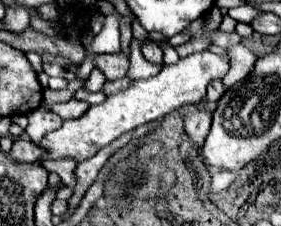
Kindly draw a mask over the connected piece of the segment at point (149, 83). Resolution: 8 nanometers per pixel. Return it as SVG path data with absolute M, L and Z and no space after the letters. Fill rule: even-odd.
M211 51L193 53L183 59L179 59L175 65L163 67L159 75L151 79L139 79L133 85L129 85L125 91L119 91L115 95L109 95L101 105L91 105L79 119L63 121L63 125L57 131L47 133L39 147L45 149L45 159L73 159L73 161L85 161L93 157L99 149L115 141L119 135L145 125L149 121L163 119L167 113L175 111L179 105L185 103L199 103L205 97L205 89L213 79L225 77L229 71L229 61L225 57L219 57Z

